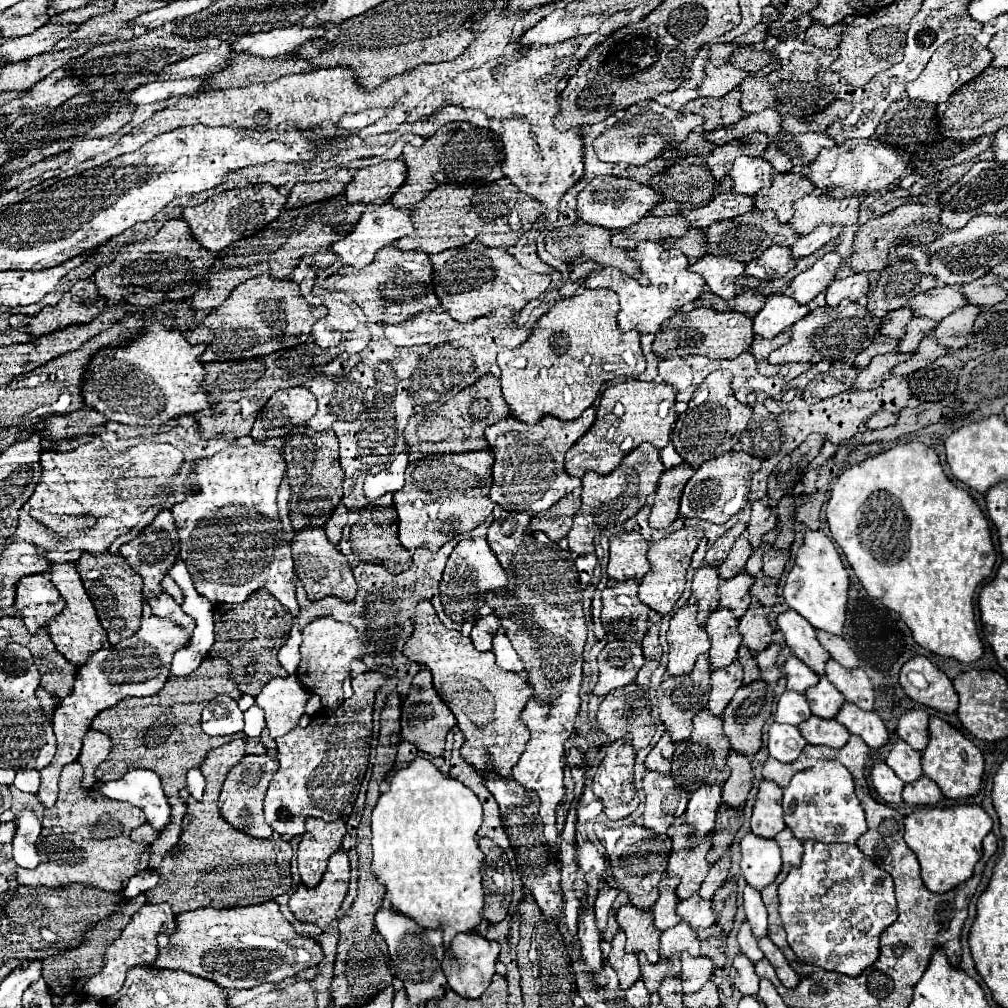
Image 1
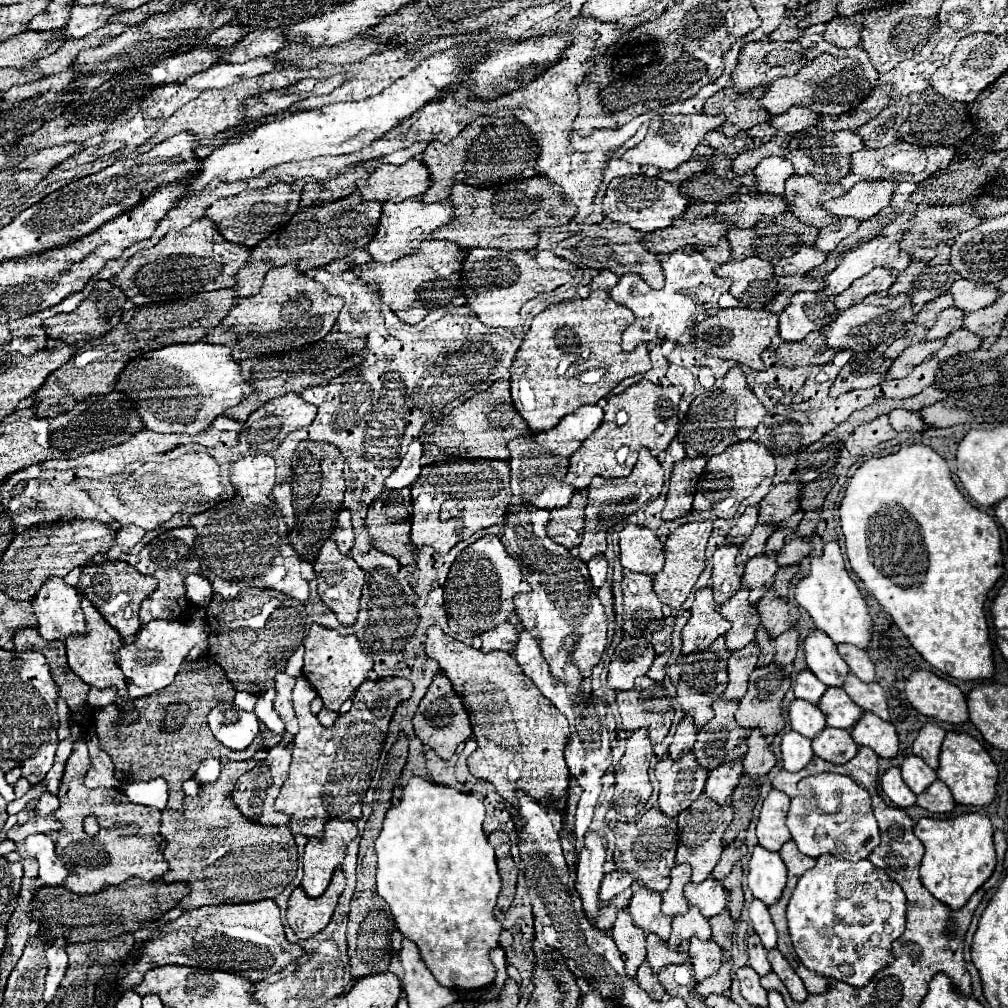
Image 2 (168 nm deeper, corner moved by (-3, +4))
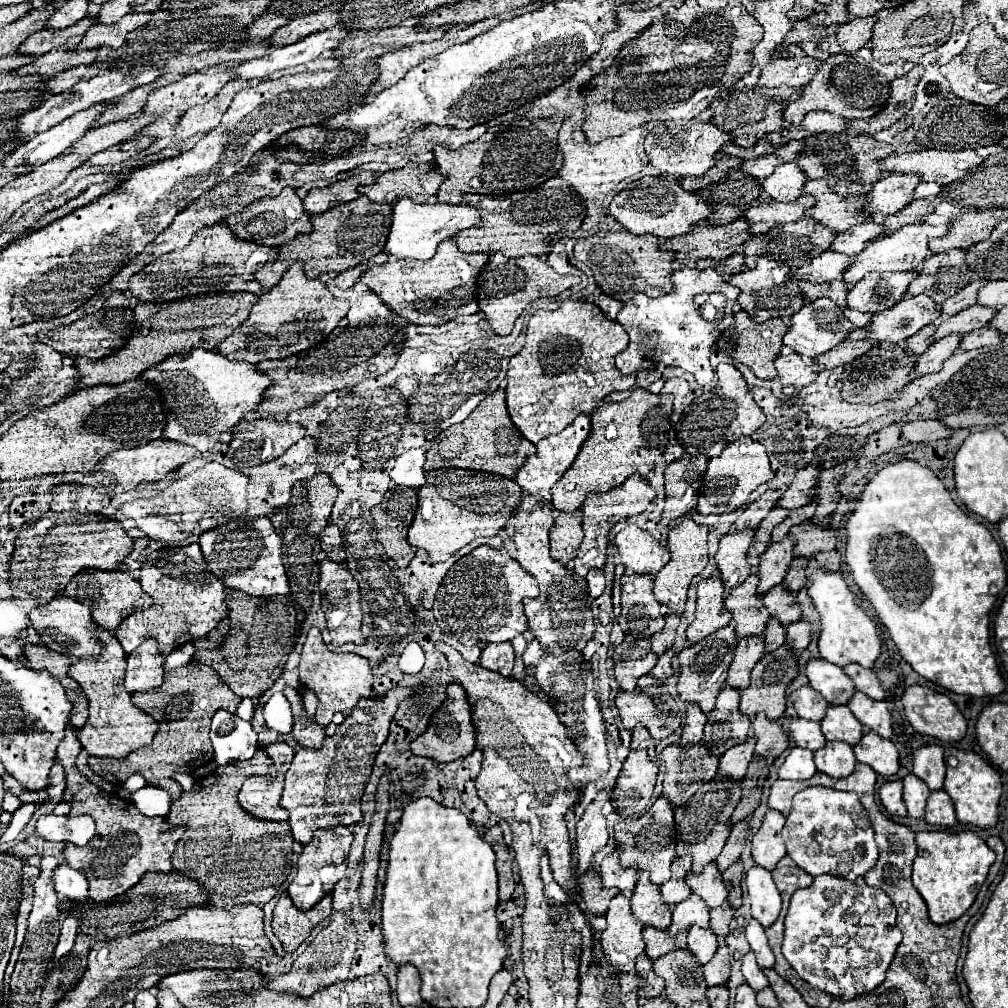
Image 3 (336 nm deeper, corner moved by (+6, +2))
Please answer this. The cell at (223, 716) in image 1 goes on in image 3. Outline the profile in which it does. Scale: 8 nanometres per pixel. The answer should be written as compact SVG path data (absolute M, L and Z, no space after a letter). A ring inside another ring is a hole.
M223 710L215 712L213 716L211 744L215 750L217 766L251 760L255 756L255 750L259 748L251 722L245 722L237 714Z

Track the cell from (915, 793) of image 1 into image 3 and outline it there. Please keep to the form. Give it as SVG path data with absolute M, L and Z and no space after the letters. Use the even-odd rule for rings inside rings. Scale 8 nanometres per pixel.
M943 790L931 792L929 802L927 802L925 820L933 826L955 826L957 824L955 808L953 808L953 802L947 792L943 792Z

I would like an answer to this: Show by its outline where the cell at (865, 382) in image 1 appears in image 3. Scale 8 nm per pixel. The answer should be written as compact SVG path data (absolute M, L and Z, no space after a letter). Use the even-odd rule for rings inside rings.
M951 334L945 336L941 340L937 340L933 346L929 346L927 352L923 352L917 358L917 366L915 366L915 374L923 376L923 374L931 374L931 372L939 372L943 368L943 362L947 358L951 358L957 350L959 350L959 342L961 342L963 334Z

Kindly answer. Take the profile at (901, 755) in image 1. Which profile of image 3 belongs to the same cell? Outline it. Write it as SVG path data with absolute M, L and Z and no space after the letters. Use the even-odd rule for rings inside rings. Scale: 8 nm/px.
M909 774L903 780L903 798L905 798L911 818L925 816L925 806L927 806L929 794L931 794L931 790L927 788L927 784L923 784L923 780L919 780L915 774Z

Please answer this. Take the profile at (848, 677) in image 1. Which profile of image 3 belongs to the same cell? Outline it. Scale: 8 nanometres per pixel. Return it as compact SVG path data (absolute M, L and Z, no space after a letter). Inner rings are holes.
M855 692L855 696L851 698L851 704L847 704L847 706L865 728L873 730L881 738L891 738L893 736L891 714L889 714L889 708L887 708L885 700L877 702L877 700L871 700L863 692Z

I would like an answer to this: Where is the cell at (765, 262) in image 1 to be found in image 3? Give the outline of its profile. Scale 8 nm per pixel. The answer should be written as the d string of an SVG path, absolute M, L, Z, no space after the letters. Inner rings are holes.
M829 250L829 252L823 252L823 256L817 256L817 260L811 262L809 266L795 270L795 278L807 280L807 282L833 282L833 280L839 280L851 264L853 264L853 258Z

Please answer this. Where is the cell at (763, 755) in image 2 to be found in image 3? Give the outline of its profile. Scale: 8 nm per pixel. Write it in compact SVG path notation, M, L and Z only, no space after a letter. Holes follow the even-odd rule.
M765 714L753 718L753 732L757 736L755 756L775 760L783 750L789 748L789 734L783 730L779 720L769 720Z

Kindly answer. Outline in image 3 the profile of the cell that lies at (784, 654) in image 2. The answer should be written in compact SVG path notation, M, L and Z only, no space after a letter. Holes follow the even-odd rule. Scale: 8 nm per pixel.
M797 620L787 626L787 644L791 644L791 648L795 650L807 648L811 642L811 636L813 636L813 628L811 628L811 622L807 620Z

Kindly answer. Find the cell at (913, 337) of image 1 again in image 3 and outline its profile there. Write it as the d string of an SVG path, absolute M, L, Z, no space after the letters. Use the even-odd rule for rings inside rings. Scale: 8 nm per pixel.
M971 306L947 320L943 320L939 326L937 326L937 332L935 332L935 338L943 338L943 336L949 336L949 334L965 334L965 332L973 332L973 330L979 330L983 326L987 326L993 316L997 314L997 308L989 308L989 306Z

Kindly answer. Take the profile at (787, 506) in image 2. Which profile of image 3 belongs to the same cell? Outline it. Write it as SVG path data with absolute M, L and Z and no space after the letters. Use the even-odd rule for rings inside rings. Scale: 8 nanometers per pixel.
M807 466L803 470L799 470L795 474L795 480L789 484L789 488L785 490L783 498L779 500L777 506L787 508L787 510L797 510L805 504L809 504L815 496L815 488L817 488L817 480L819 480L819 466Z

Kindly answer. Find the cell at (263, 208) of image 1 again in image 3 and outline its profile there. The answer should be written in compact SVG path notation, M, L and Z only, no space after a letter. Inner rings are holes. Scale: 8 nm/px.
M285 188L275 198L263 198L259 202L253 202L241 214L229 216L225 220L225 226L229 226L241 238L251 240L255 244L265 244L265 246L281 246L281 244L293 240L295 236L299 236L299 232L309 234L313 230L311 216L305 212L303 202L301 202L301 198L297 196L297 192L293 188Z

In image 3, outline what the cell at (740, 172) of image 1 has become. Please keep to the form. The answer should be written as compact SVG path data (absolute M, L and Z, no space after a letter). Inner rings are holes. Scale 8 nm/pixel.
M797 162L781 164L775 174L763 180L763 190L777 202L795 202L803 196L803 186L807 182L805 172Z

